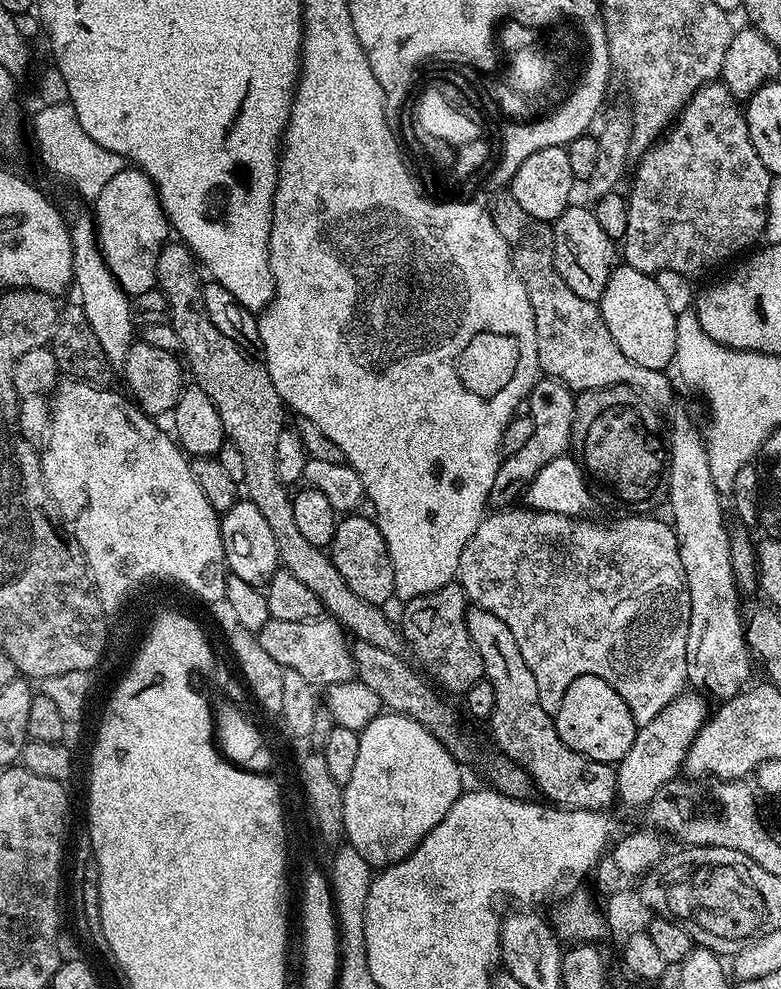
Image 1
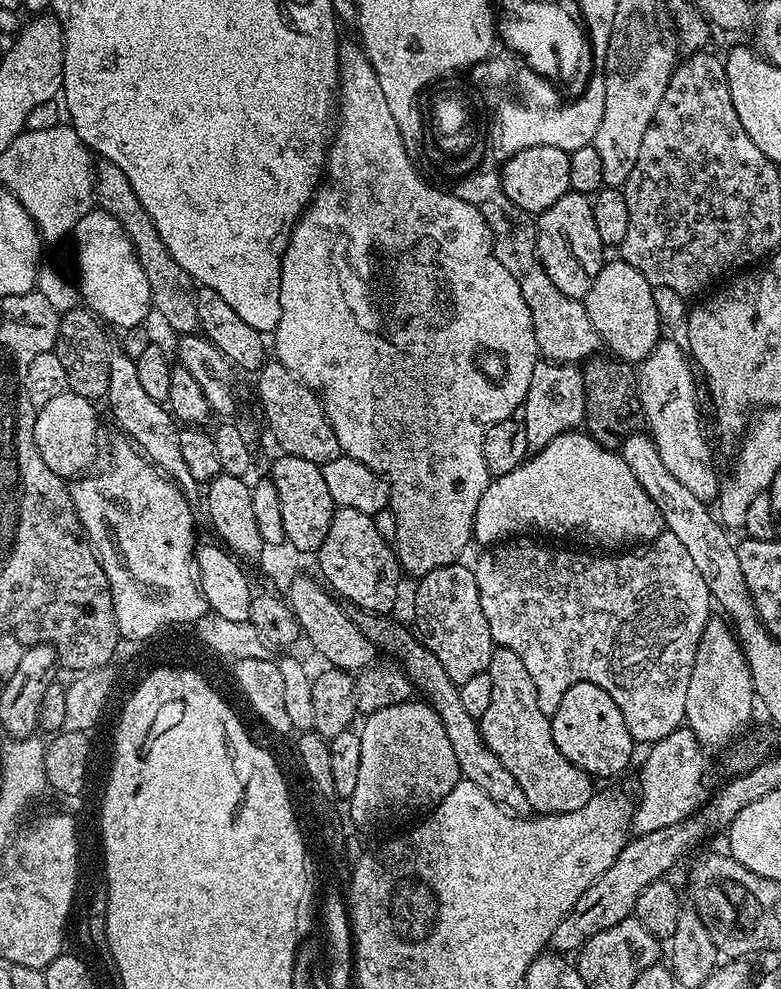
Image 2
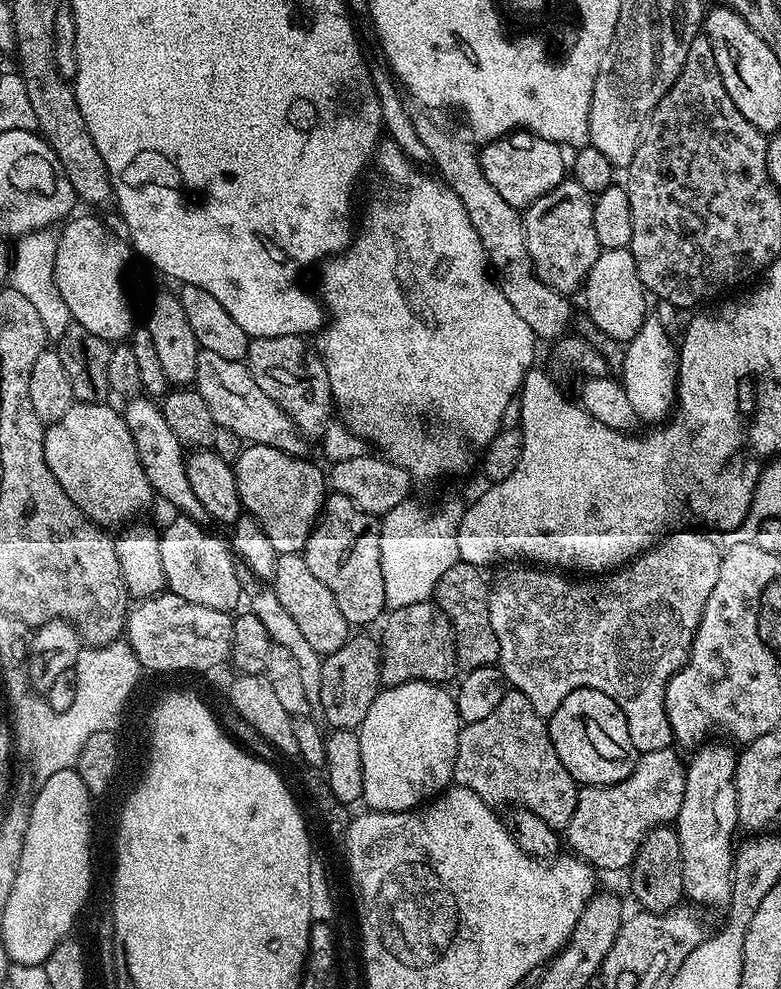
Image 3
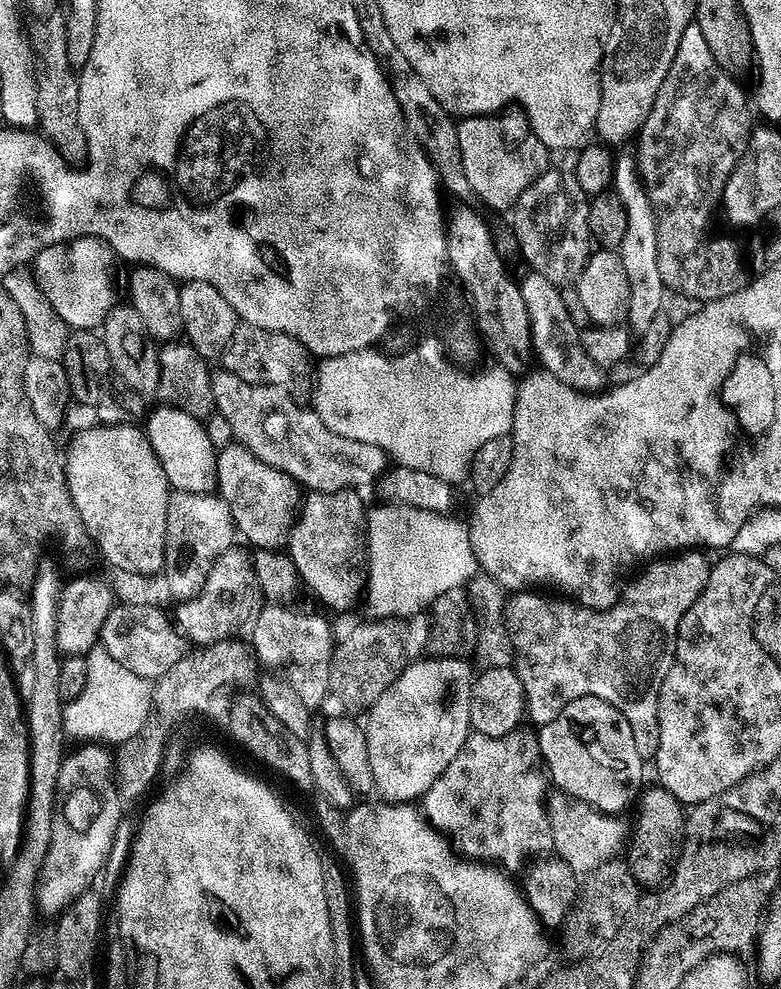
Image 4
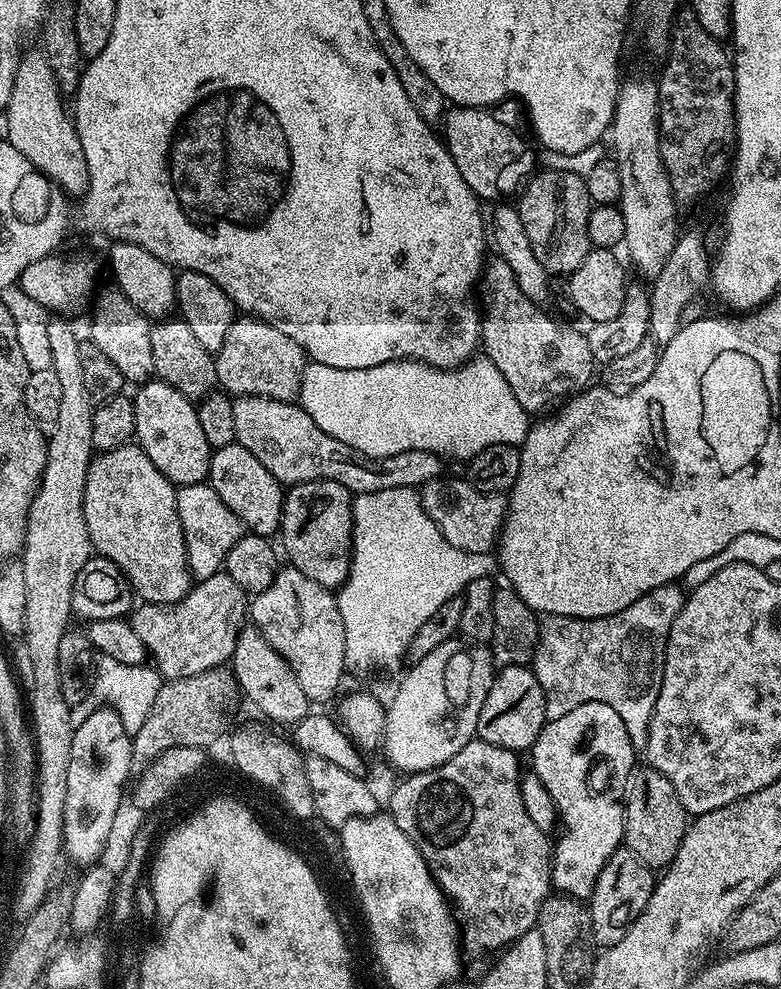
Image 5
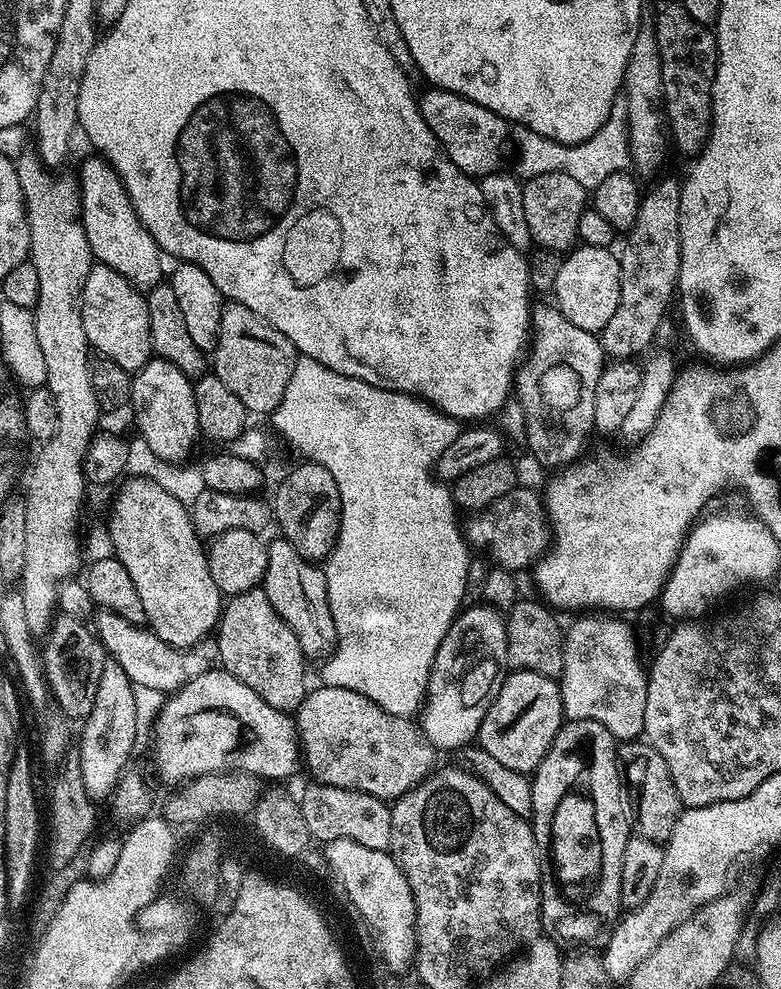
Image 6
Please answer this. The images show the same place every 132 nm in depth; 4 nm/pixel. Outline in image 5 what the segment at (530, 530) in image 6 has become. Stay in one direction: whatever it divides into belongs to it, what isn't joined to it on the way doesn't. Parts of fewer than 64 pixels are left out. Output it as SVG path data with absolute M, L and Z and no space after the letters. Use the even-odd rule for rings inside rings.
M467 479L431 480L419 489L420 501L430 518L442 530L450 546L458 546L463 552L488 554L497 547L504 516L508 513L508 501L499 492L483 492L468 483Z

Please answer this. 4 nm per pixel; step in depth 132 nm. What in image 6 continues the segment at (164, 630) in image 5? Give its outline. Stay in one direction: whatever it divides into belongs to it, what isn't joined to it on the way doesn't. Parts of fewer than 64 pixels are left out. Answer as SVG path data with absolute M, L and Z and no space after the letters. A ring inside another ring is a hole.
M100 610L95 613L95 616L96 639L103 644L105 653L111 659L117 660L122 670L126 670L133 685L150 686L153 690L171 694L177 692L182 686L186 686L186 682L198 678L198 674L210 671L217 663L215 639L205 638L189 648L175 648L162 642L162 638L155 636L151 628L129 624L118 614Z

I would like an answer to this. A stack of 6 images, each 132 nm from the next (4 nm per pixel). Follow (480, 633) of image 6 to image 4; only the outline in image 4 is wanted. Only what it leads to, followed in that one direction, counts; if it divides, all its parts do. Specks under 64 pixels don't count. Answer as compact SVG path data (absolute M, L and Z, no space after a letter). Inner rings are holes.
M459 655L451 657L433 657L432 660L420 658L411 663L407 669L393 682L392 685L373 702L371 708L367 709L366 727L366 746L370 746L370 766L374 769L374 782L376 783L375 791L381 792L383 799L388 802L416 802L423 797L426 790L430 790L430 786L434 786L434 782L438 778L438 774L442 774L442 770L446 770L446 766L450 766L450 762L454 762L454 754L458 754L458 750L462 750L462 742L466 742L468 733L471 729L470 722L470 694L472 693L472 681L474 679L473 665L467 664L464 658Z

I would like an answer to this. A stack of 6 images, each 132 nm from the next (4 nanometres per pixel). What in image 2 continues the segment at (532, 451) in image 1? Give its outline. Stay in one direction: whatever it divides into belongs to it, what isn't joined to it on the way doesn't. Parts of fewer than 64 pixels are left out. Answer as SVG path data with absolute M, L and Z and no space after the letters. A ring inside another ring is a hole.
M543 358L537 359L534 374L530 374L530 390L522 405L522 423L529 449L545 448L564 432L579 429L585 423L585 410L583 371L575 364L557 364Z

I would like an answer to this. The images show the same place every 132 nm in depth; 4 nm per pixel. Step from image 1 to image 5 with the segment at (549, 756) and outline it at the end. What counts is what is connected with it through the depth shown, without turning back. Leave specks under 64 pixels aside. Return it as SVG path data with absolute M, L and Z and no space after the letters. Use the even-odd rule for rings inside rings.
M473 738L454 754L454 758L437 768L405 775L388 800L387 811L392 821L410 842L414 842L432 871L436 885L458 909L463 943L476 952L503 950L537 927L544 901L553 891L553 845L549 833L534 826L522 804L520 759L517 753L502 746Z

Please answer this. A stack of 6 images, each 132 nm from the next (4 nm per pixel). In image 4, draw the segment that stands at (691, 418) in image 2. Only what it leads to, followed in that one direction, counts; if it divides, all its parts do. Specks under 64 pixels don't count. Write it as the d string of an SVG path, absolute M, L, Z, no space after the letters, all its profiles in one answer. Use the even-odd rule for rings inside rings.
M617 155L615 161L614 191L622 198L622 206L626 206L626 235L622 237L618 249L622 270L626 270L626 282L630 282L630 310L626 324L633 333L642 334L649 328L650 318L654 318L658 310L666 307L664 301L666 289L662 276L658 274L656 220L652 217L652 207L648 204L648 197L644 195L636 171L635 159L631 155Z

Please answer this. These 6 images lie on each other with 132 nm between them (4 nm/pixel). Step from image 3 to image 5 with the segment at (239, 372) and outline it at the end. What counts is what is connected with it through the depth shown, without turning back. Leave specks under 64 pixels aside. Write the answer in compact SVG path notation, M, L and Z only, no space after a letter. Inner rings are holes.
M238 396L233 399L236 443L246 446L281 485L305 484L311 480L329 480L346 486L349 492L377 492L395 488L415 488L441 479L444 468L441 453L430 450L406 450L402 454L381 456L375 460L363 452L330 438L310 414L291 400L265 396Z

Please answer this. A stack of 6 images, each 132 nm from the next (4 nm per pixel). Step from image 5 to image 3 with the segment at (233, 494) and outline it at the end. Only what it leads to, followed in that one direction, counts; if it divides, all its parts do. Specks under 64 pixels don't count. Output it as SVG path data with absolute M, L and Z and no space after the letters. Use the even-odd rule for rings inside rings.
M248 444L241 447L234 465L241 509L266 530L266 538L270 538L274 550L280 554L303 553L324 509L326 472L310 461L274 450L274 446Z

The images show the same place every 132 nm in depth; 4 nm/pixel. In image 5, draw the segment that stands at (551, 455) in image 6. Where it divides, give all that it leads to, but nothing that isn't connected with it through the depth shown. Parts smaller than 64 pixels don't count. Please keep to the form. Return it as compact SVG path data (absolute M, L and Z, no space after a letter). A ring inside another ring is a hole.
M493 255L484 265L482 279L478 285L479 291L484 291L482 296L482 319L480 321L481 343L483 353L494 366L501 371L503 378L510 385L514 398L530 414L542 414L550 404L559 403L579 391L583 391L591 383L593 370L596 363L590 354L587 335L560 320L555 320L541 305L535 304L522 292L518 286L518 278L510 271L510 266L502 262L502 258Z

